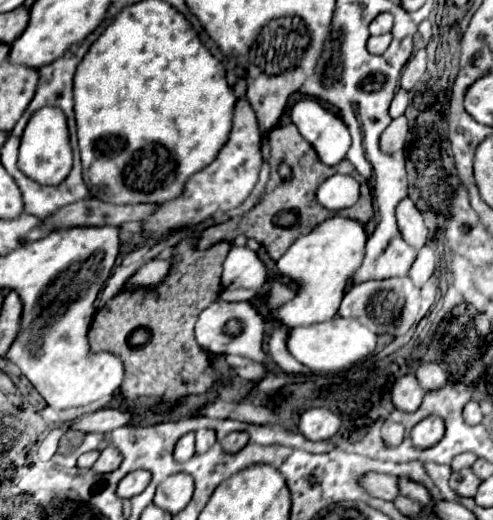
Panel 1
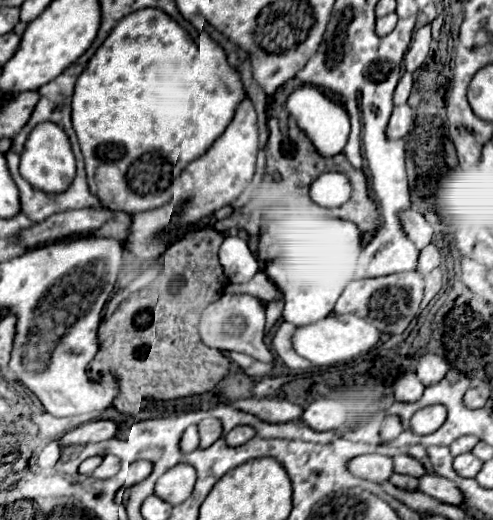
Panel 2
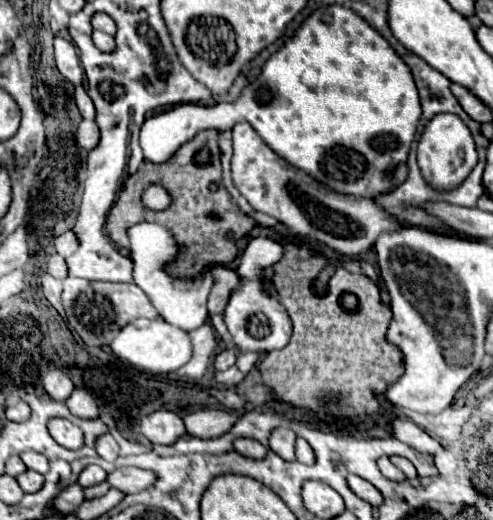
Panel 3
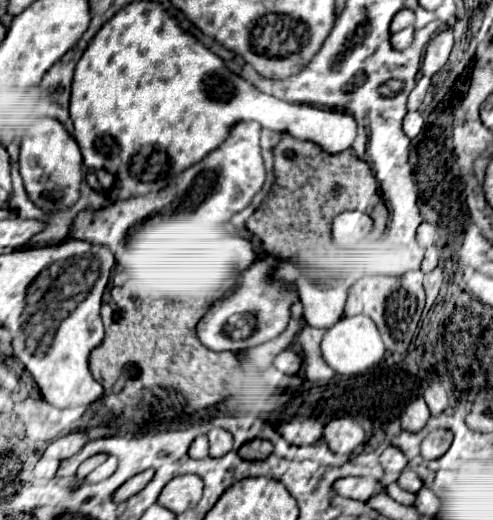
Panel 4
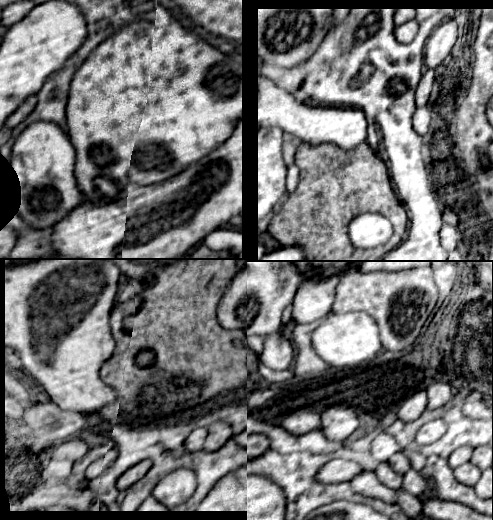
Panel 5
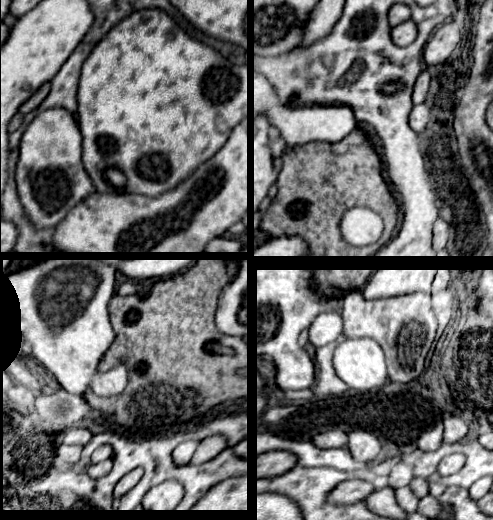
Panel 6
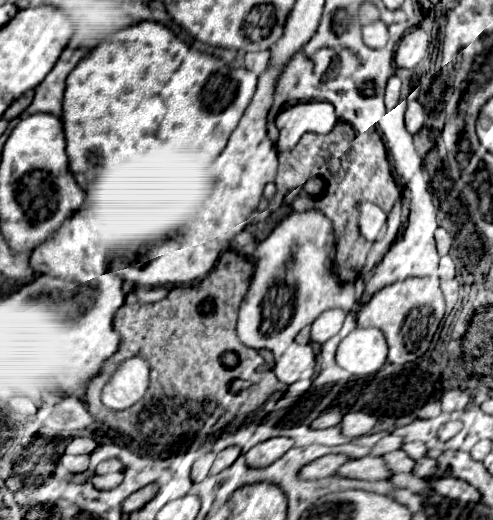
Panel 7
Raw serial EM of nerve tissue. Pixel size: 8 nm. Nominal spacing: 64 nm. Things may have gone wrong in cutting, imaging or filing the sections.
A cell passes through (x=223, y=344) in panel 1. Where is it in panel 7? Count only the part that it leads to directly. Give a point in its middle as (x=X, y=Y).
(x=293, y=280)

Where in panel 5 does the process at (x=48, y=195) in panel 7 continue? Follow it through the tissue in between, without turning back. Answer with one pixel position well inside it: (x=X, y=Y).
(x=42, y=178)

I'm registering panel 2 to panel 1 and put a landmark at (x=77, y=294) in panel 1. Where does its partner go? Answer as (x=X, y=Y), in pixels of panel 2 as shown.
(x=77, y=306)

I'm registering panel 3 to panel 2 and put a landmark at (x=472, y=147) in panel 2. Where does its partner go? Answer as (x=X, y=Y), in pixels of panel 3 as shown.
(x=22, y=164)

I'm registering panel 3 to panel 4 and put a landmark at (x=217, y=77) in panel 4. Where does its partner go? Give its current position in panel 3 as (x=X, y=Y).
(x=265, y=84)

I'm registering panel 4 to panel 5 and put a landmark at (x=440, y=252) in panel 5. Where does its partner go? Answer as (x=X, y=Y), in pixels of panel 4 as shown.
(x=421, y=249)

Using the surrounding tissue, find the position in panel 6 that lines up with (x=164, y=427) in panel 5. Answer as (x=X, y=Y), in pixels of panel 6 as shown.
(x=154, y=435)

